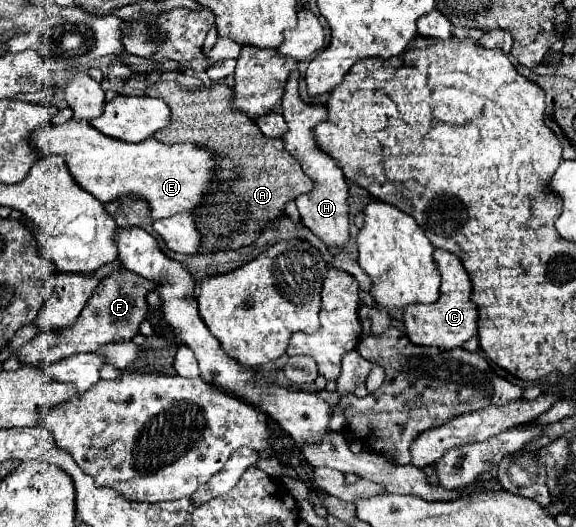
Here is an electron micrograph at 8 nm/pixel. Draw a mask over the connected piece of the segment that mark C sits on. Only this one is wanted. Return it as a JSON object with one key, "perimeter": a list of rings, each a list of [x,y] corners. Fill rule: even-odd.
{"perimeter":[[[435,249],[433,257],[441,275],[439,299],[431,305],[409,305],[405,309],[405,329],[415,345],[455,349],[477,335],[477,305],[471,301],[471,281],[459,257],[443,249]]]}

